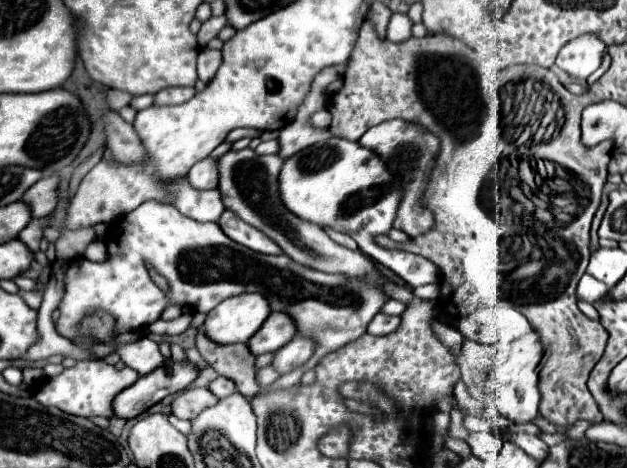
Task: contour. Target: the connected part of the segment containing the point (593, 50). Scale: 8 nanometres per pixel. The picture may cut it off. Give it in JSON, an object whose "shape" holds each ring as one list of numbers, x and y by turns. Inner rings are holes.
{"shape":[[584,34,566,42,566,48,562,48,556,56,556,66,576,80,586,80,600,68,604,54,606,44,594,34]]}

